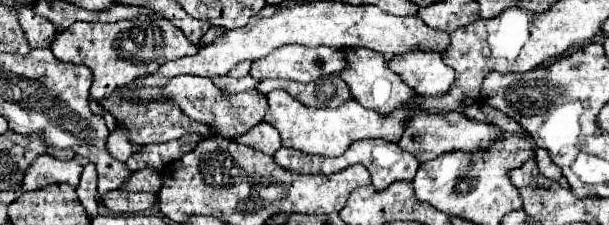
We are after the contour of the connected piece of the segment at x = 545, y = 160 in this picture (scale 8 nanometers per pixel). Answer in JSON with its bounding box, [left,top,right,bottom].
[534,144,562,180]

